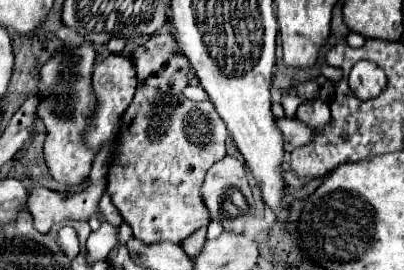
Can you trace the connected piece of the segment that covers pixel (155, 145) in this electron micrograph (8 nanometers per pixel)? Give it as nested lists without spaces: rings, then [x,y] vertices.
[[[159,33],[149,37],[143,45],[131,51],[131,61],[137,71],[137,91],[131,105],[125,109],[119,121],[117,143],[115,143],[115,161],[109,167],[107,191],[113,199],[113,205],[119,209],[125,223],[131,225],[133,237],[151,245],[151,243],[181,243],[191,233],[211,223],[211,213],[201,199],[201,187],[207,171],[219,159],[227,155],[227,129],[211,101],[195,103],[183,97],[183,89],[189,85],[191,63],[179,51],[177,41],[171,33]]]

